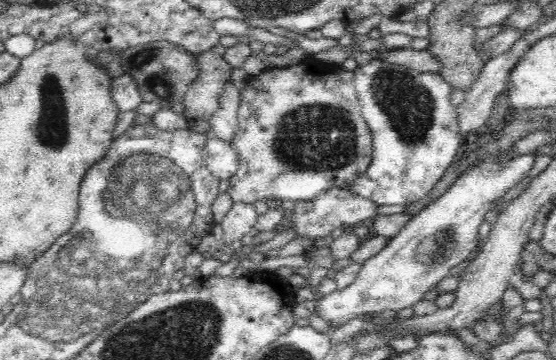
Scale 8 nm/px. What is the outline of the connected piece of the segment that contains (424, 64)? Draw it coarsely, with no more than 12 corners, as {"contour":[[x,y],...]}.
{"contour":[[411,47],[376,52],[378,61],[440,74],[442,63]]}

